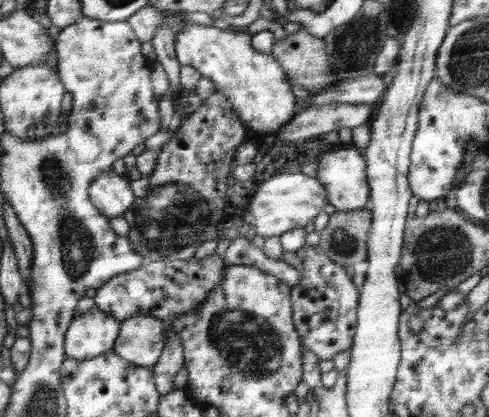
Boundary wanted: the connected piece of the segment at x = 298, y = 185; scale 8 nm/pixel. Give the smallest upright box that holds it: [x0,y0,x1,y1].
[242,169,330,238]

